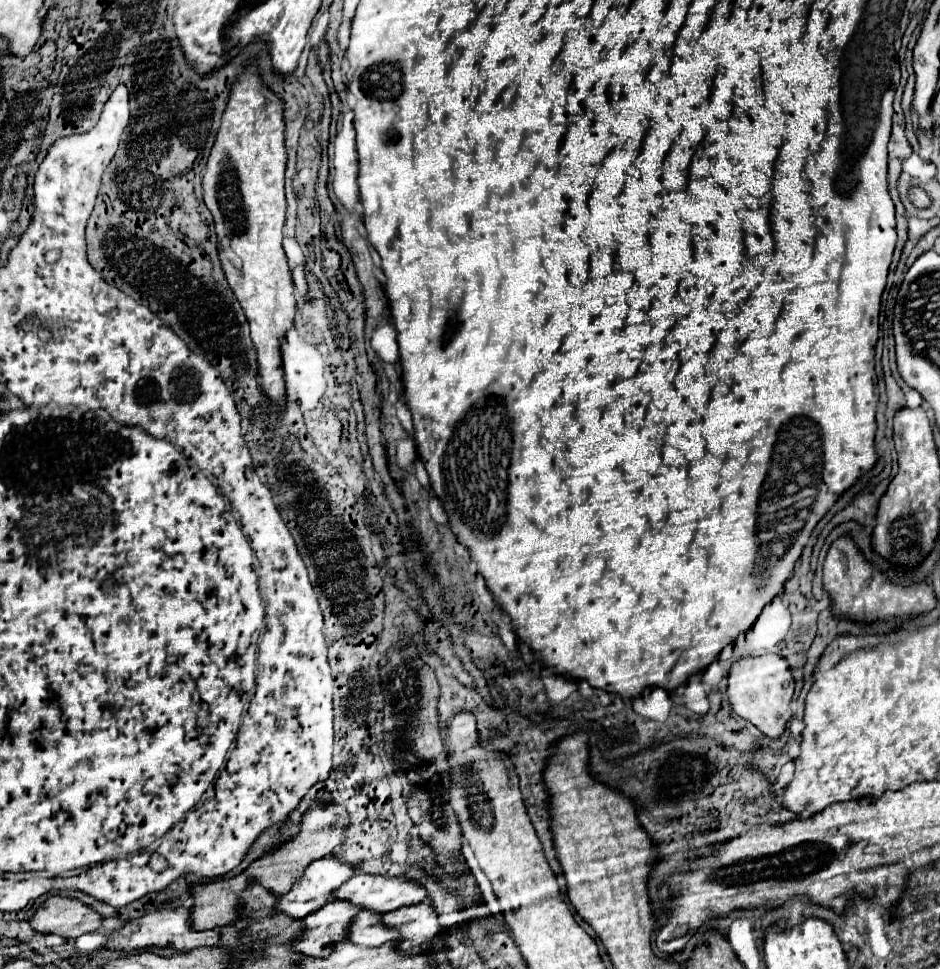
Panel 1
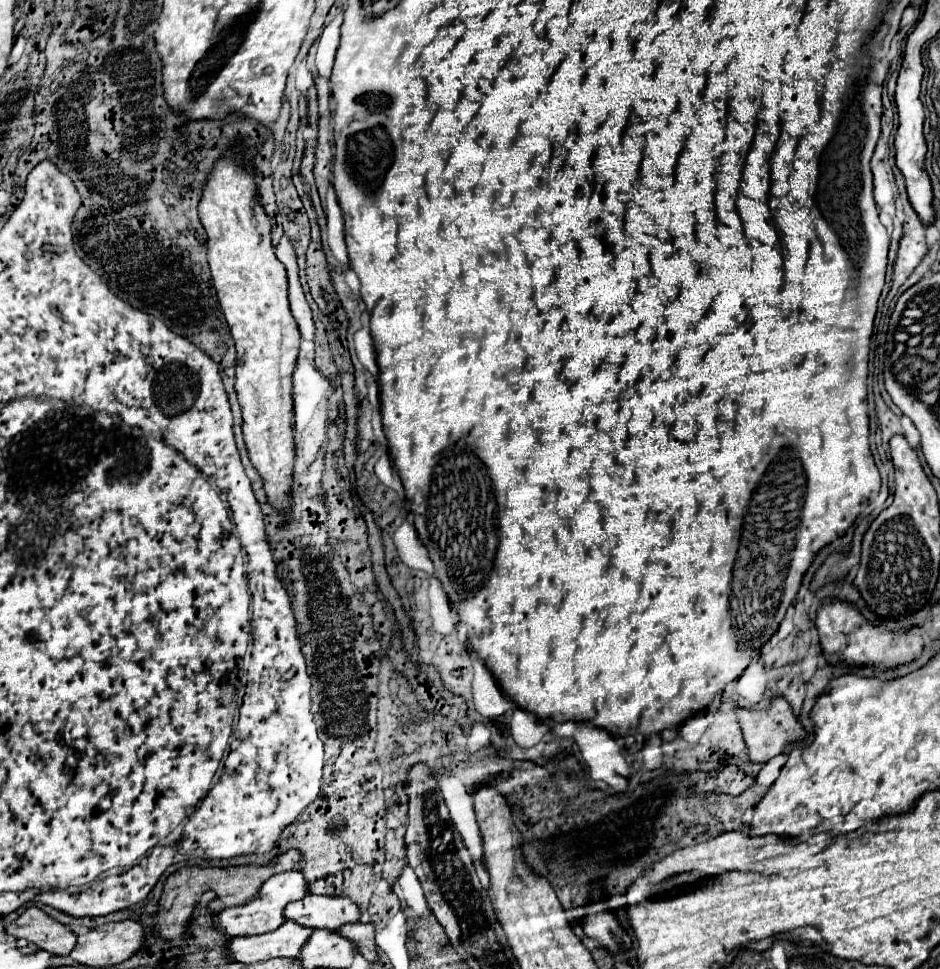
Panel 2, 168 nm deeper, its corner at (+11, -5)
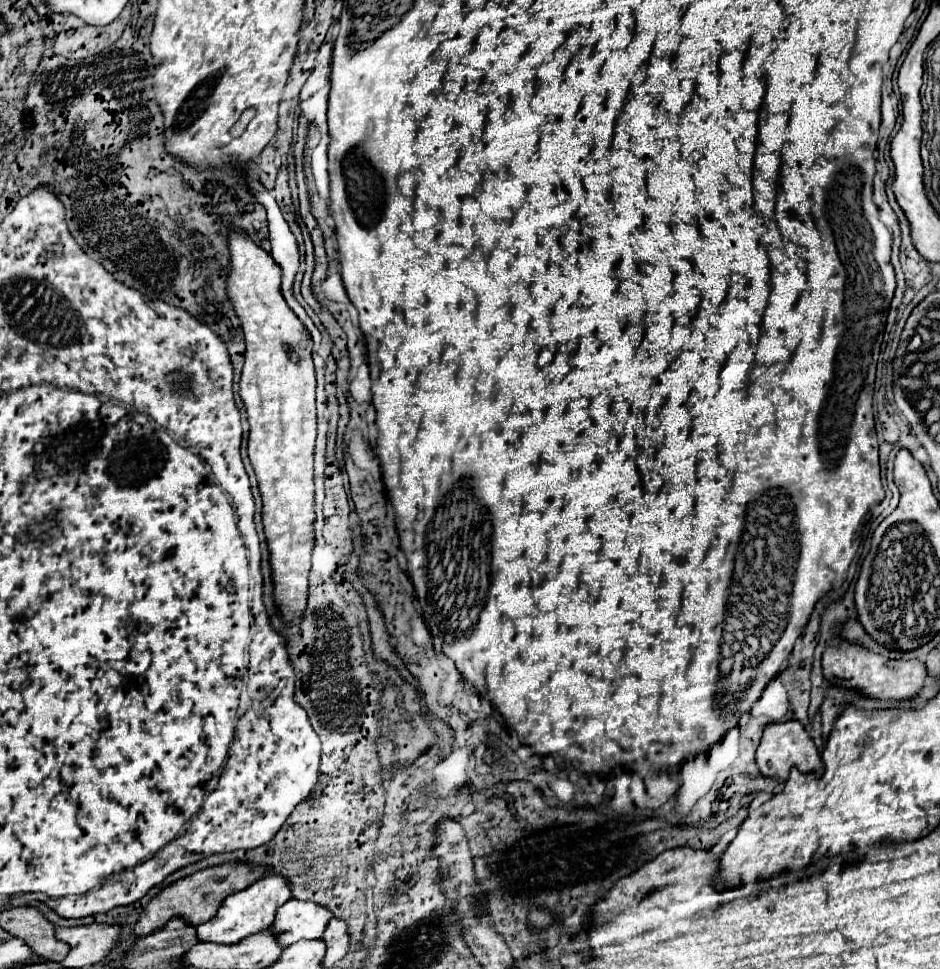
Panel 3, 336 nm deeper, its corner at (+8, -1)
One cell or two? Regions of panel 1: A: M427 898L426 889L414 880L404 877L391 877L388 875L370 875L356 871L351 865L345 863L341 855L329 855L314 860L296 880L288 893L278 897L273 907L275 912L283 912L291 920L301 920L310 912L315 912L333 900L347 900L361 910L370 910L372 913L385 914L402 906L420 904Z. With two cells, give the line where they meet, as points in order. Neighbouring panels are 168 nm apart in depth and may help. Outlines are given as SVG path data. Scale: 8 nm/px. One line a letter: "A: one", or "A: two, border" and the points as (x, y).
A: two, border (356, 871), (332, 893), (333, 898)

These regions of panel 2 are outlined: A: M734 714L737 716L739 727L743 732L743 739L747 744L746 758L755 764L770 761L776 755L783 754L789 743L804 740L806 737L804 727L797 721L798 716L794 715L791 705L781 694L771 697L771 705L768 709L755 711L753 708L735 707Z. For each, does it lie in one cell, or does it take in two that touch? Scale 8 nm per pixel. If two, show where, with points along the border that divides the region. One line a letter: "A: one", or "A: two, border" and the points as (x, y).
A: one

